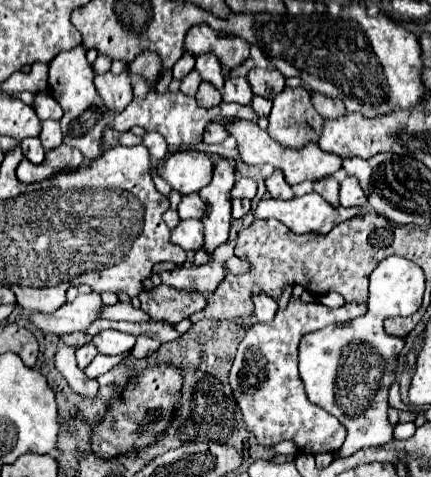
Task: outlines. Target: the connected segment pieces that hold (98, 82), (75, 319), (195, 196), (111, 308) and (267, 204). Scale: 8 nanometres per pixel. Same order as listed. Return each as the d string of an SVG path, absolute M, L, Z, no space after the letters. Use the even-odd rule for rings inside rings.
M111 71L103 75L95 73L95 87L109 109L119 111L131 103L133 89L131 89L131 79L127 71L121 71L119 75L113 75Z
M97 293L79 295L73 303L65 303L61 309L53 313L31 313L29 321L35 329L43 333L73 333L83 331L91 325L91 321L99 319L101 309L101 297Z
M189 193L189 195L183 195L177 211L181 219L201 219L205 213L205 203L201 201L199 193Z
M115 303L115 305L103 305L101 309L103 319L115 319L115 321L149 321L147 313L141 309L135 309L131 303Z
M307 193L303 197L293 197L289 201L279 199L277 205L271 203L271 201L275 201L275 199L259 201L259 205L255 209L255 219L277 219L277 221L285 223L295 233L317 233L317 235L323 235L323 233L331 231L337 223L347 221L347 219L355 217L361 211L361 207L349 207L349 209L347 207L333 207L319 193Z

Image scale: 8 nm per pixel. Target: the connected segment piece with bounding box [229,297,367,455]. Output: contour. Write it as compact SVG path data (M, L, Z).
M291 297L289 299L289 305L285 309L277 309L275 317L271 323L255 323L247 329L245 333L245 339L239 343L239 349L237 349L237 357L233 361L233 367L231 367L231 373L229 373L229 381L231 381L231 389L233 389L233 395L243 411L243 417L245 417L245 425L247 429L257 437L259 445L265 445L265 447L273 447L277 445L279 441L285 441L285 439L291 439L293 443L297 443L299 451L301 453L311 453L311 455L317 455L317 453L337 453L345 441L345 427L335 421L335 417L331 417L327 411L319 409L317 405L313 405L309 399L307 399L307 393L305 393L305 387L303 387L303 381L299 377L299 371L297 371L297 353L299 353L299 341L303 335L307 333L313 333L313 331L319 331L331 323L347 323L359 315L365 315L367 313L367 305L357 305L357 303L345 303L343 307L339 309L329 309L321 303L303 303L301 299L295 299Z

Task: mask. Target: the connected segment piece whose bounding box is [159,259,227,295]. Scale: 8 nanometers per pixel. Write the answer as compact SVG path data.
M209 261L205 265L193 265L189 269L177 267L175 271L159 273L165 285L171 285L175 289L183 291L199 291L199 293L211 293L225 277L227 277L227 265L223 261Z

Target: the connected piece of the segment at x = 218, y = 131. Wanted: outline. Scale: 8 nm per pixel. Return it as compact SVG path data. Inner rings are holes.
M209 123L203 133L203 143L221 143L227 135L229 133L223 123Z

